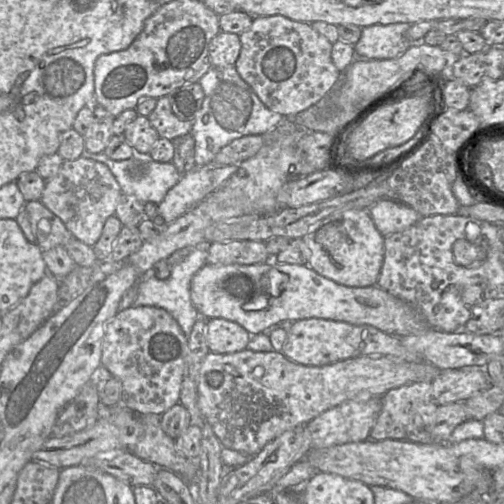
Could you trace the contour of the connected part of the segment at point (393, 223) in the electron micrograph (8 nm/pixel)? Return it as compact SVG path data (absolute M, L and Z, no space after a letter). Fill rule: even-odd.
M387 198L379 199L368 208L368 212L384 237L403 231L422 218L408 205Z

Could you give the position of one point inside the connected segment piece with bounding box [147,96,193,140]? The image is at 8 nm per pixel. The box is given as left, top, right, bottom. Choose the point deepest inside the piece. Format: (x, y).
(166, 123)

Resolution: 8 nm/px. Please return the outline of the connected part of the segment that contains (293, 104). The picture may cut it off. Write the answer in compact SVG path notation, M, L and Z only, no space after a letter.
M282 15L253 17L251 26L240 35L241 50L234 64L263 104L288 117L323 99L341 80L342 73L331 59L332 43L309 23Z

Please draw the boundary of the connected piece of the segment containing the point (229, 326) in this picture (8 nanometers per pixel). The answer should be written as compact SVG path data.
M224 318L206 321L206 342L212 352L235 353L248 348L250 333L237 322Z

